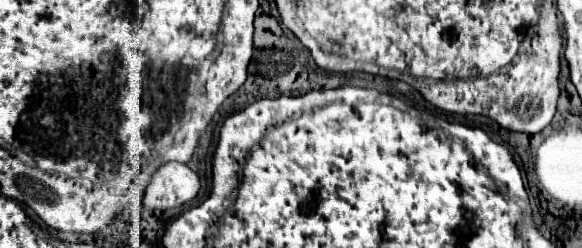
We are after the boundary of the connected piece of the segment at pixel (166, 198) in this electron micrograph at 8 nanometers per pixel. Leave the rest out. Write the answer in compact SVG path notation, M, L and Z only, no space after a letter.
M167 162L151 178L145 192L145 208L171 210L193 200L201 188L199 174L187 164Z

